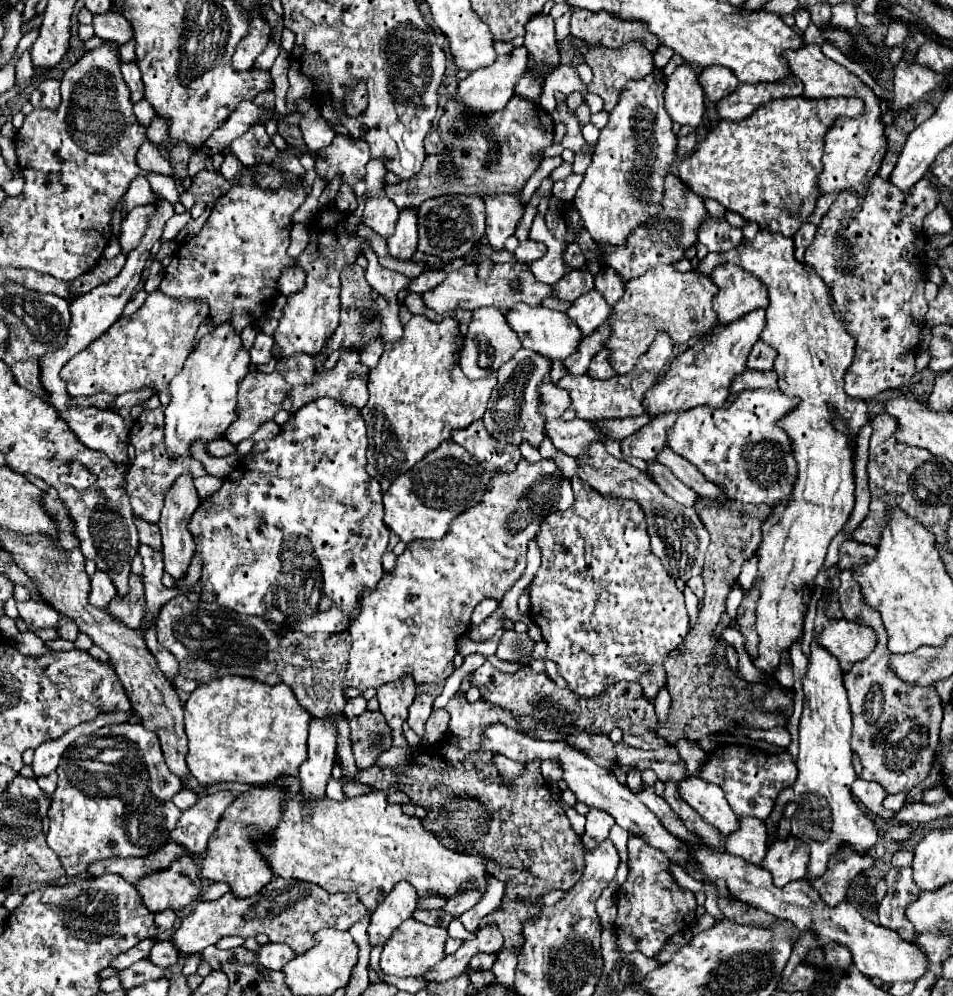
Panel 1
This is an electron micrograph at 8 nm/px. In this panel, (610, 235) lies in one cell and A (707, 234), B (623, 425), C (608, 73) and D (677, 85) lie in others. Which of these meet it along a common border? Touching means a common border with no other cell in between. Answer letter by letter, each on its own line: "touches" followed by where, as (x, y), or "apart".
A: apart
B: apart
C: touches (623, 87)
D: touches (664, 102)

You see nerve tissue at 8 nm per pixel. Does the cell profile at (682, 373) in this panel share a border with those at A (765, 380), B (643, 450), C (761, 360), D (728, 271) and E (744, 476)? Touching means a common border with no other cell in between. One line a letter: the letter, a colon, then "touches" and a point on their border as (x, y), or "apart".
A: touches (735, 377)
B: touches (665, 413)
C: touches (750, 352)
D: touches (742, 316)
E: touches (706, 405)

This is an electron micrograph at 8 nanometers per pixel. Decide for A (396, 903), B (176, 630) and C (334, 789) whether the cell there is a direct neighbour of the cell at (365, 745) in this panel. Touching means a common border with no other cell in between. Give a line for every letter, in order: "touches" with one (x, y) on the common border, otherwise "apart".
A: apart
B: touches (351, 746)
C: apart

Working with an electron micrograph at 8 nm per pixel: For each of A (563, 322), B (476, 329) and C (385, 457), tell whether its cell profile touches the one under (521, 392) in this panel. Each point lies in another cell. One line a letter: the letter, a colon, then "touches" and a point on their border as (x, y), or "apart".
A: touches (538, 353)
B: touches (508, 360)
C: touches (489, 397)

